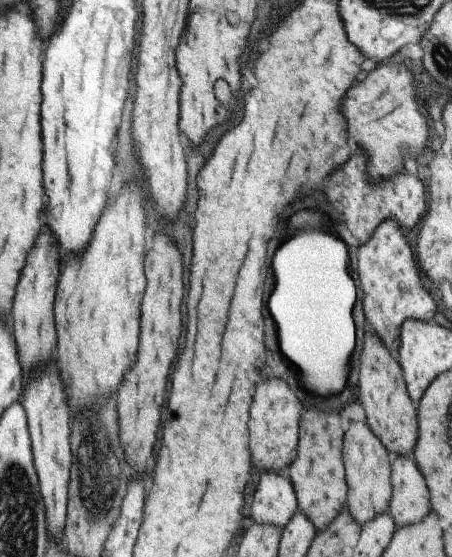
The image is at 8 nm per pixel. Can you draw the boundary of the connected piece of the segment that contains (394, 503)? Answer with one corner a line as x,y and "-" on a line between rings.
392,456
390,461
388,514
396,528
421,522
429,512
430,496
420,470
411,456

